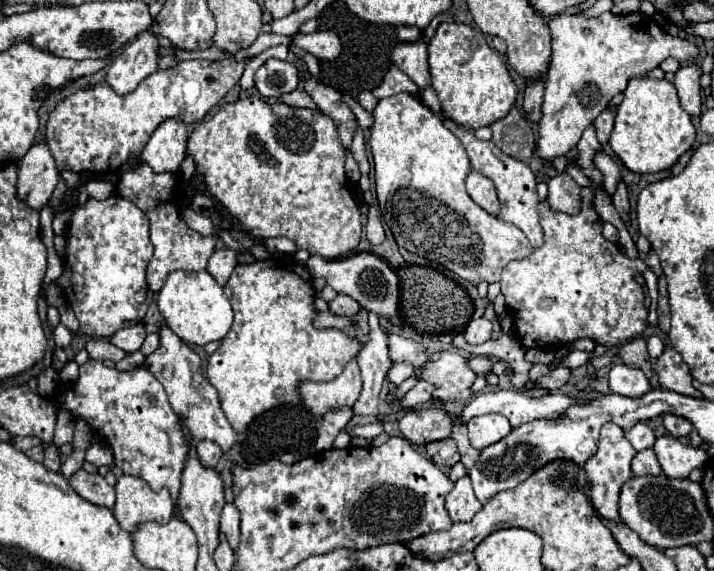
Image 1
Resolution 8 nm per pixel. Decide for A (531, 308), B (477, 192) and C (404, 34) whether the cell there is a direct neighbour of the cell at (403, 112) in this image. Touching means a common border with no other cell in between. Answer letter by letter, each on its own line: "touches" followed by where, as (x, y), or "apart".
A: touches (513, 261)
B: touches (474, 201)
C: apart

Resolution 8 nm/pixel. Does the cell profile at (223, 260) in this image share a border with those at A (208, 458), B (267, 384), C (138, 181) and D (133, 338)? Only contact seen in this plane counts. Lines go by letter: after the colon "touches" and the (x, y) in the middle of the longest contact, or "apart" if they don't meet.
A: apart
B: touches (230, 274)
C: touches (208, 258)
D: apart

